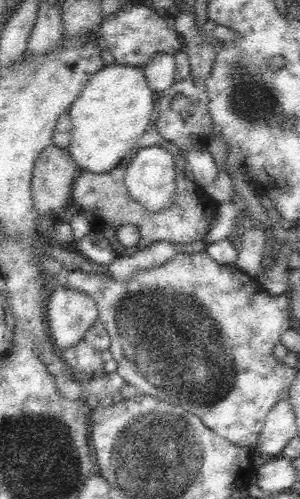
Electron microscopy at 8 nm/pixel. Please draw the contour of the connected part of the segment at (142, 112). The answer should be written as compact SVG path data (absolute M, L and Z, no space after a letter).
M114 63L102 67L98 73L92 75L90 81L84 85L80 97L72 103L72 107L68 111L72 125L68 148L76 165L82 170L92 173L103 173L112 171L122 159L129 158L134 152L135 145L145 134L148 124L154 120L157 97L158 95L148 87L142 67Z

